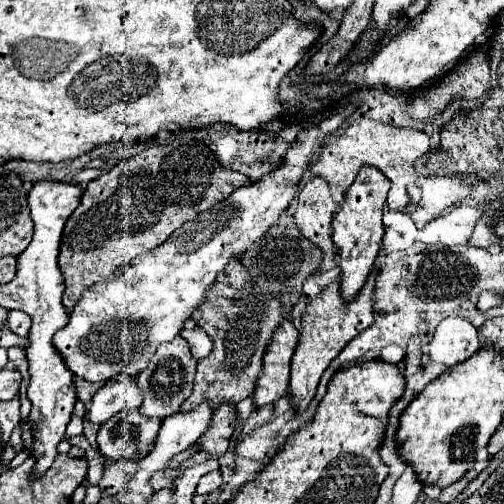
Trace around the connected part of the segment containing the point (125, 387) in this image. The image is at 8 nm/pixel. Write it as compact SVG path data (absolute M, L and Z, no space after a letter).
M121 380L121 382L107 382L93 394L91 408L87 410L85 418L93 424L103 424L111 416L127 410L133 412L141 406L143 394L137 388L135 380Z

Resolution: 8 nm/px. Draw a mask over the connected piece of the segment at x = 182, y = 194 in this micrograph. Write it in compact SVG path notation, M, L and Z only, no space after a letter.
M175 140L169 146L153 146L133 158L121 160L107 174L87 184L87 188L81 194L81 204L73 210L73 214L69 216L63 228L63 238L57 258L59 270L65 278L63 306L67 310L73 310L83 290L105 280L107 276L117 272L119 266L129 264L137 254L161 246L187 220L193 220L199 212L225 200L239 186L249 186L249 184L251 182L245 174L223 168L203 142Z

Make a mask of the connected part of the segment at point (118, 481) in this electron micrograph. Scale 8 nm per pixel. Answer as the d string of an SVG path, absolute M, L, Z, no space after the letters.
M119 460L113 462L111 466L107 466L103 470L103 478L99 480L99 490L103 494L117 494L125 488L125 484L131 480L131 476L135 474L139 462L137 460Z

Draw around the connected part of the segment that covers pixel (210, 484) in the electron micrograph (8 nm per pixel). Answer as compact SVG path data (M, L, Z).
M209 472L205 474L199 484L197 484L197 494L211 494L213 490L217 490L221 486L221 472Z

